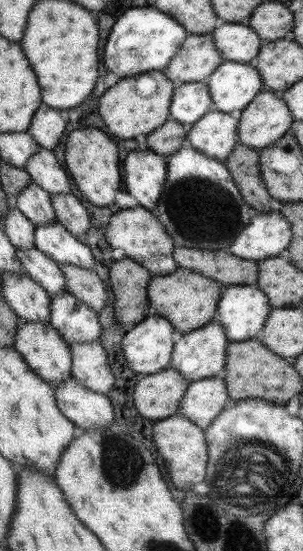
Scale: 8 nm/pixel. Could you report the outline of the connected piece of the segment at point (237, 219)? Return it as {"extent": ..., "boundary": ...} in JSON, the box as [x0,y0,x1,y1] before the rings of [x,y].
{"extent":[154,145,253,251],"boundary":[[[183,145],[165,157],[166,177],[154,213],[174,248],[224,251],[232,237],[248,225],[253,210],[242,199],[224,162]]]}

